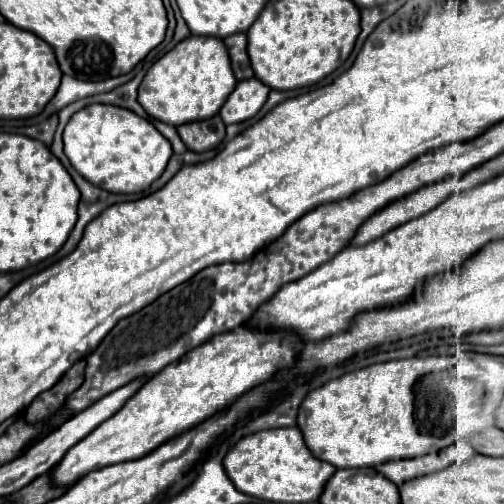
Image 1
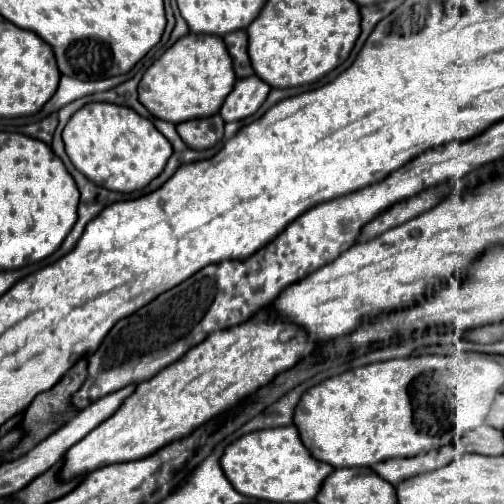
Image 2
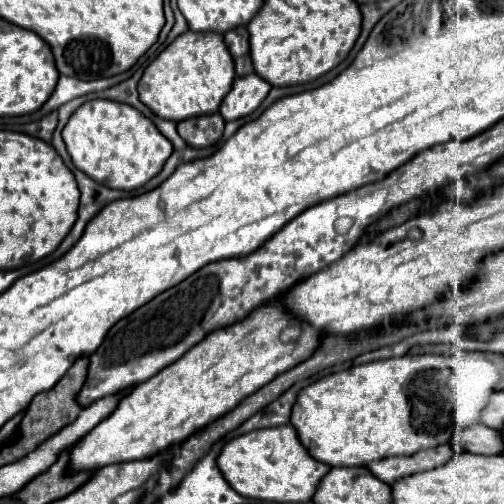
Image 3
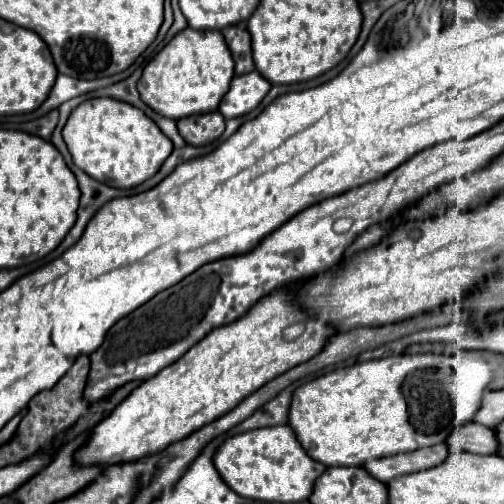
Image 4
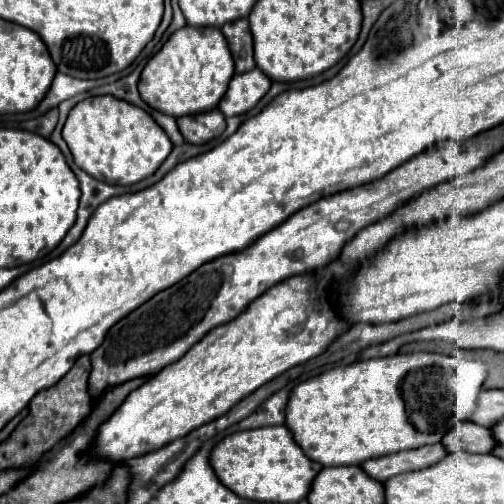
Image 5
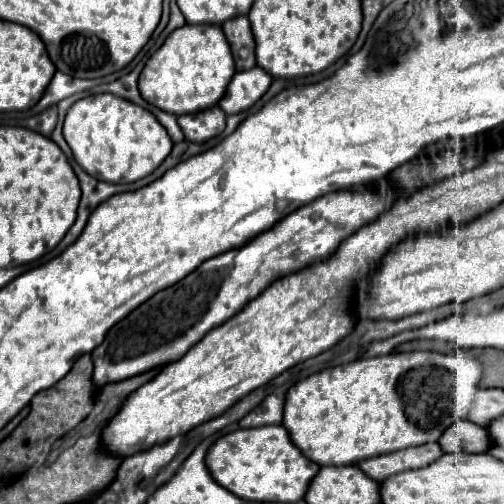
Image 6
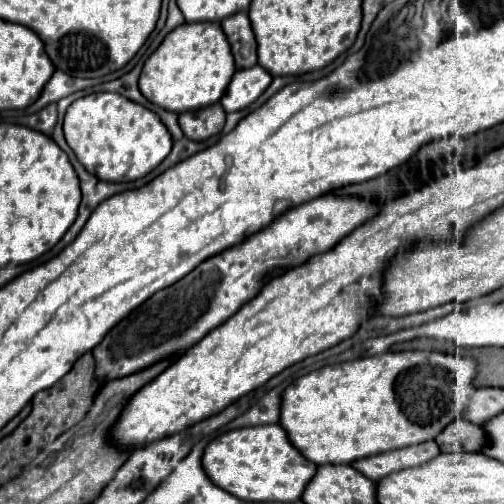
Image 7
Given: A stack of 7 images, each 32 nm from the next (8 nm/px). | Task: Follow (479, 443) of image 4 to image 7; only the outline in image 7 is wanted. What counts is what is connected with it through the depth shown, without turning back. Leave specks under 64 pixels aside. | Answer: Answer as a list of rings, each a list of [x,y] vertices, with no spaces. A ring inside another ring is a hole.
[[[462,418],[452,420],[444,432],[436,438],[440,452],[480,452],[486,444],[486,434],[480,426],[472,422],[464,422]]]

